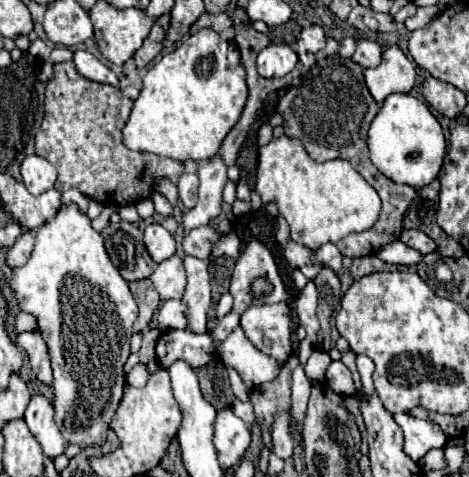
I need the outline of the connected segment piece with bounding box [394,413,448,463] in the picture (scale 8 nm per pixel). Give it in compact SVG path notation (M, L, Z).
M408 413L394 415L394 421L402 427L404 431L404 453L412 461L420 461L430 449L442 449L448 441L448 437L442 433L442 429L424 419L416 419Z

